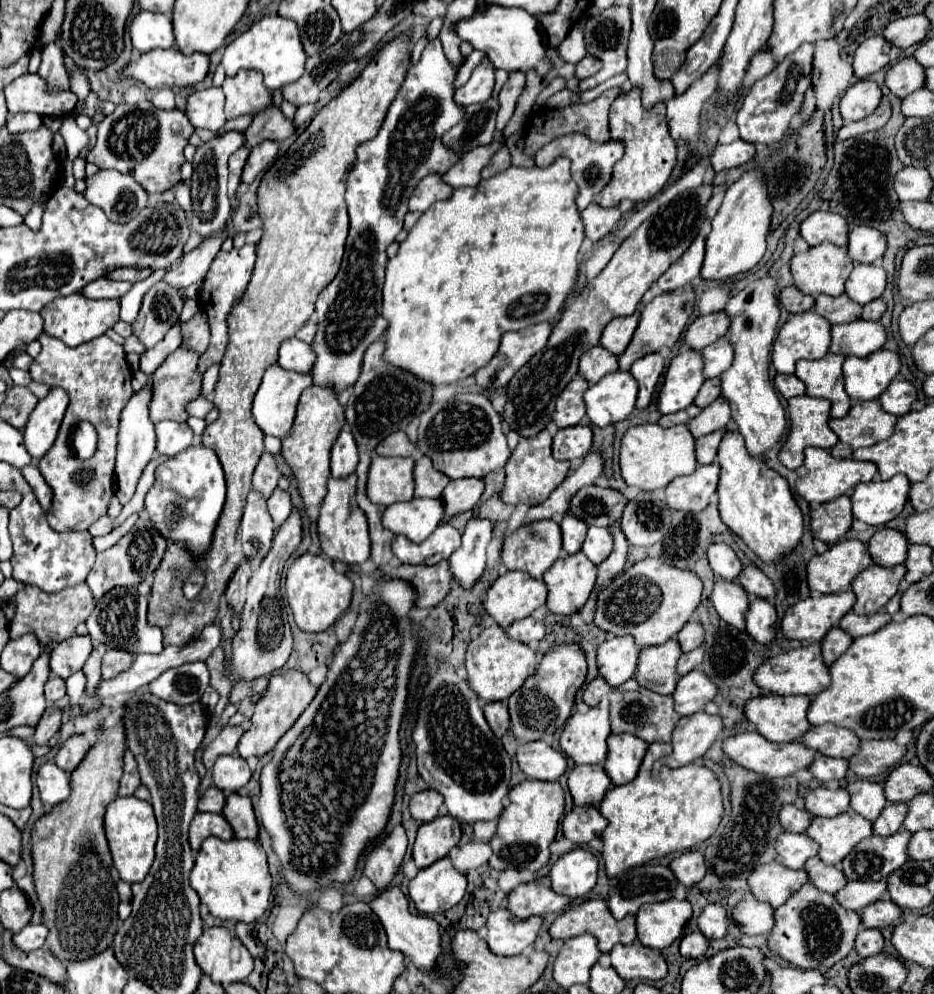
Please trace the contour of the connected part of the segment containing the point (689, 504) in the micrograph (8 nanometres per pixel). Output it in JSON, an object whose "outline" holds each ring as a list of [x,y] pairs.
{"outline":[[[699,465],[691,475],[677,477],[673,483],[665,487],[665,503],[675,509],[675,511],[687,511],[687,513],[697,513],[703,511],[709,505],[711,495],[717,491],[717,481],[719,481],[719,465]]]}

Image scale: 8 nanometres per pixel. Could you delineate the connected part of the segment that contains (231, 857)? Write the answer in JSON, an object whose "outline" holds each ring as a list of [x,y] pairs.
{"outline":[[[213,837],[205,839],[191,871],[191,887],[199,893],[201,903],[213,917],[235,919],[243,923],[257,921],[267,911],[271,895],[271,875],[261,843],[239,839],[221,841]]]}

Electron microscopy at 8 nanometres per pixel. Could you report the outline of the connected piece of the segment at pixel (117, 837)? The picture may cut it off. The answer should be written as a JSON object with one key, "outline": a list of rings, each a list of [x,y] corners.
{"outline":[[[117,797],[109,803],[105,813],[105,833],[109,841],[109,849],[113,855],[113,863],[127,883],[143,881],[151,869],[155,857],[155,841],[157,841],[157,821],[153,815],[153,807],[149,801],[141,801],[137,797]]]}

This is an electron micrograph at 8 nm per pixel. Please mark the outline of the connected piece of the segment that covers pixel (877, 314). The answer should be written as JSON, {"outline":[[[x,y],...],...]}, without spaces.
{"outline":[[[875,299],[875,301],[867,303],[867,305],[863,305],[861,319],[865,319],[865,321],[879,321],[883,311],[885,311],[885,303],[881,299]]]}

